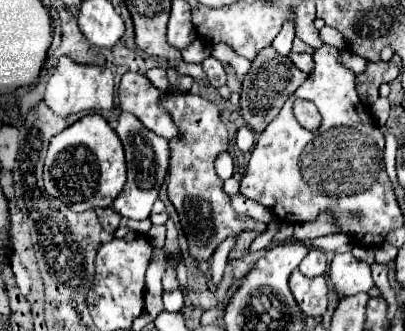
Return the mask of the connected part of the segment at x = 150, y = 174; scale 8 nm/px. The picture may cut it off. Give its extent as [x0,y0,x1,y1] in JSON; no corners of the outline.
[113,112,169,220]

